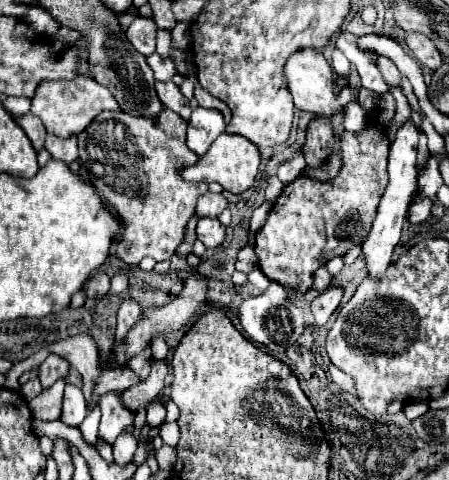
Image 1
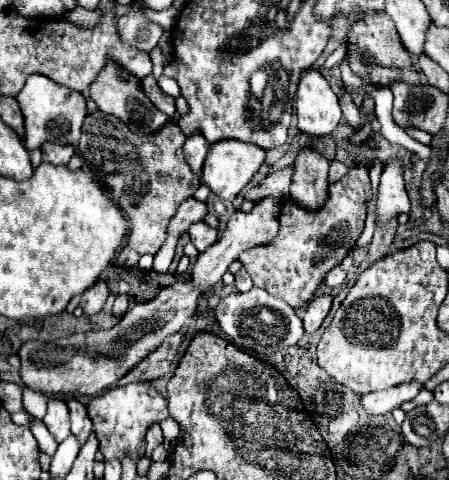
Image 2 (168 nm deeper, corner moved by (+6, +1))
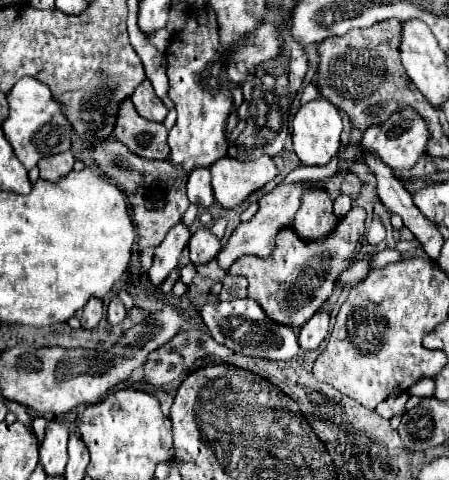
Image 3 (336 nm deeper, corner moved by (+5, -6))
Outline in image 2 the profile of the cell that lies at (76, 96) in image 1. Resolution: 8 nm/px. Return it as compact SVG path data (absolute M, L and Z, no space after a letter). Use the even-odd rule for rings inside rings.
M34 74L26 80L26 86L16 96L16 100L20 104L20 110L26 122L26 138L24 138L26 148L40 148L44 142L76 144L76 140L80 138L82 120L88 110L86 98L80 92L68 90L66 86L60 86L46 76Z

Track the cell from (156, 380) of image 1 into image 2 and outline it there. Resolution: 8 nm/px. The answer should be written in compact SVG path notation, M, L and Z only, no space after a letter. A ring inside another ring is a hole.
M134 382L120 388L110 388L100 396L94 396L92 402L88 404L88 416L92 418L94 430L98 434L104 460L122 458L126 452L130 452L132 458L138 460L136 450L148 426L152 422L162 422L168 416L168 408L166 408L164 396L156 392L156 388L150 382Z

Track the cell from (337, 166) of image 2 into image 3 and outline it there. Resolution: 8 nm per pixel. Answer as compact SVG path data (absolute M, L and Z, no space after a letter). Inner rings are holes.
M347 173L347 175L345 175L345 181L343 181L343 185L341 185L341 191L343 191L345 195L349 195L351 199L355 199L355 197L359 195L359 191L361 191L361 181L357 179L355 173Z

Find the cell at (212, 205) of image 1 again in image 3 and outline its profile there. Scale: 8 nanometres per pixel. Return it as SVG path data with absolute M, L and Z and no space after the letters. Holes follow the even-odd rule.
M177 223L173 229L169 229L167 237L163 239L163 243L155 249L153 265L147 271L149 281L153 285L161 285L167 279L167 275L177 267L181 251L185 249L189 237L191 237L189 227L185 227L183 223Z

